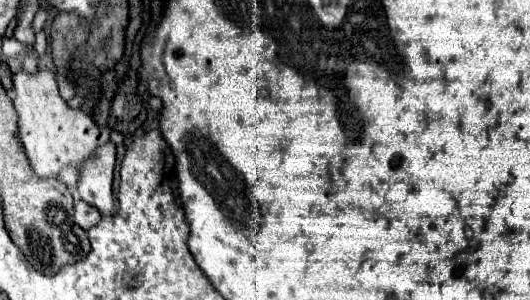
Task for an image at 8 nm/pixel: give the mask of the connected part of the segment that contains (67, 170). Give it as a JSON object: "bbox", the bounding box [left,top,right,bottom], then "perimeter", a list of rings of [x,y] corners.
{"bbox":[59,166,79,196],"perimeter":[[[65,166],[65,168],[61,170],[59,178],[67,184],[67,188],[71,188],[71,194],[73,194],[73,196],[79,196],[79,192],[77,192],[77,170],[75,170],[73,166]]]}

